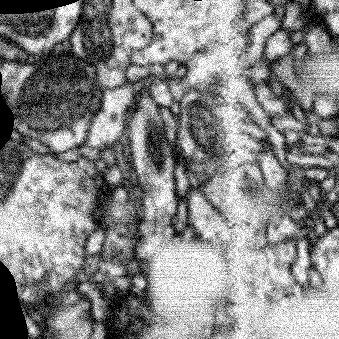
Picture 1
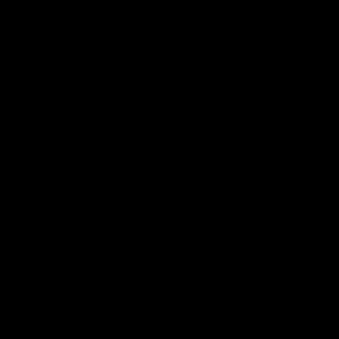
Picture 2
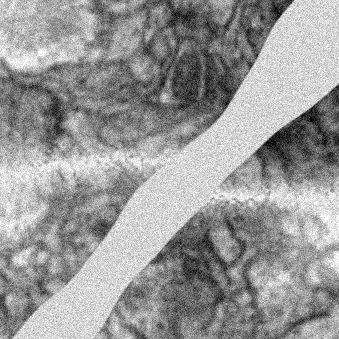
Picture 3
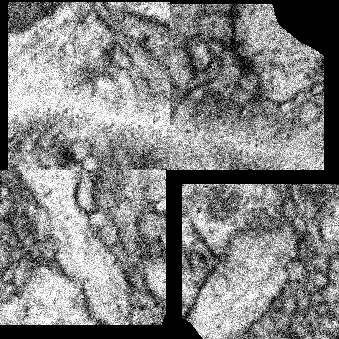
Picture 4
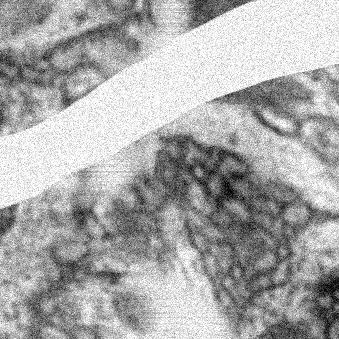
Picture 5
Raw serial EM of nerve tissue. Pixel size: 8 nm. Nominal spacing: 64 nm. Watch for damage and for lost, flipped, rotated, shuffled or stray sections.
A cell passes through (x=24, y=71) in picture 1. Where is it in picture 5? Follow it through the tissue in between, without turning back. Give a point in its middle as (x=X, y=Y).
(x=36, y=15)

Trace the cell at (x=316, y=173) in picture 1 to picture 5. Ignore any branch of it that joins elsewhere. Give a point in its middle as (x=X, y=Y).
(x=316, y=133)

